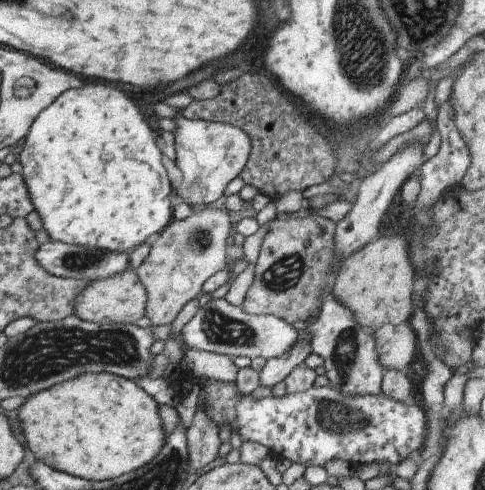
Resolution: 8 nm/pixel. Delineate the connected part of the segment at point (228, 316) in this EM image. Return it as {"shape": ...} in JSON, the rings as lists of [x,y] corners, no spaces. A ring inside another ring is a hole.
{"shape":[[[221,293],[211,298],[202,307],[199,307],[194,317],[183,326],[181,332],[190,349],[224,354],[231,359],[236,356],[249,357],[251,360],[262,357],[267,361],[283,356],[288,350],[293,349],[294,345],[297,346],[300,337],[300,331],[285,323],[283,319],[279,319],[274,315],[249,315],[243,311],[241,306],[229,304]]]}

